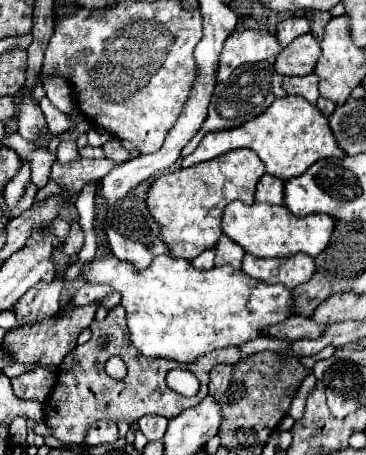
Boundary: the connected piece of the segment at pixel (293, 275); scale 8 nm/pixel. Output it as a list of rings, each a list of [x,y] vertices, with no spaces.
[[[249,253],[243,257],[243,271],[265,283],[283,283],[287,289],[295,289],[307,283],[315,273],[313,257],[299,253],[289,259],[257,259]]]

